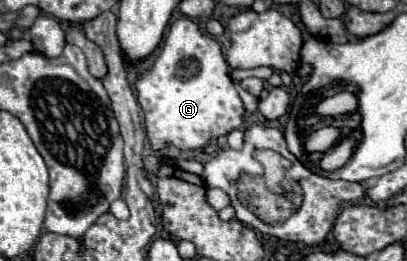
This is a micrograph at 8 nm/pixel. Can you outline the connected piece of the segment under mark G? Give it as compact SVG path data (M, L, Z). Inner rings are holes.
M180 17L170 25L168 37L164 39L156 61L136 77L136 95L144 111L146 135L152 151L160 151L168 145L178 149L200 149L210 141L244 125L246 111L230 79L230 67L222 55L220 45L188 17Z

